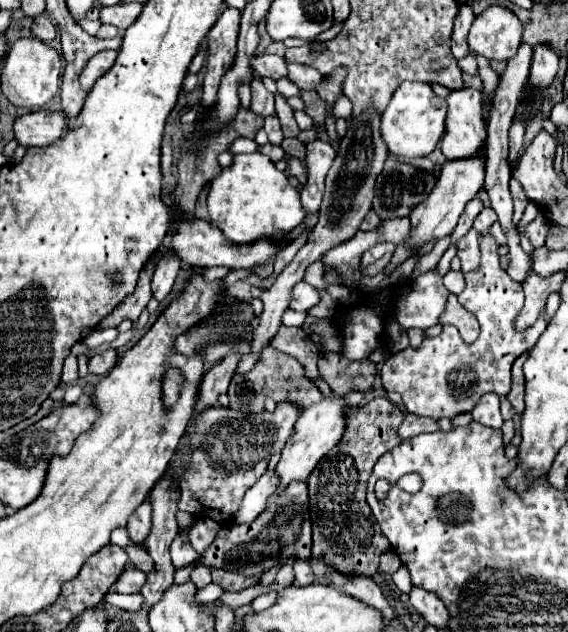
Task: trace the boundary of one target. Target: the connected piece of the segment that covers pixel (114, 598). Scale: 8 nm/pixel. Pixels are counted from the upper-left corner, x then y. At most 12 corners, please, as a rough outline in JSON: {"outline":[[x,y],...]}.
{"outline":[[109,591],[105,603],[125,611],[139,611],[143,597]]}

